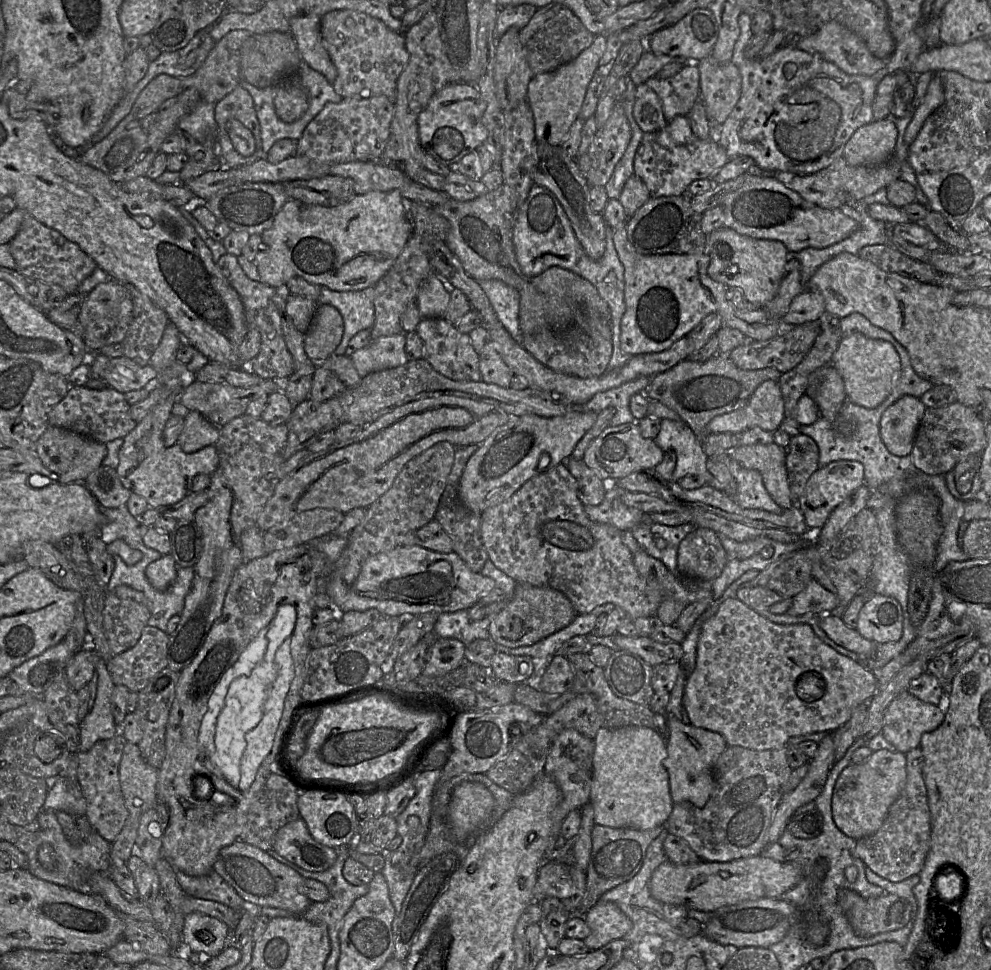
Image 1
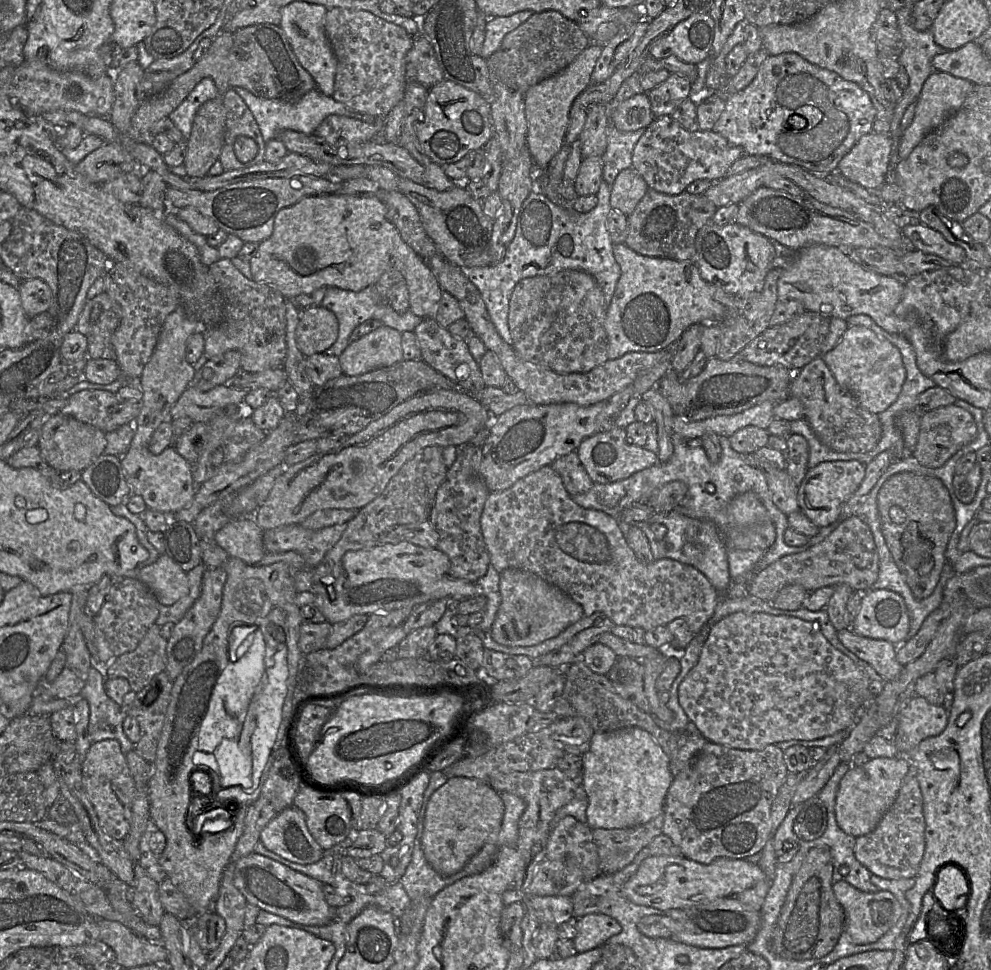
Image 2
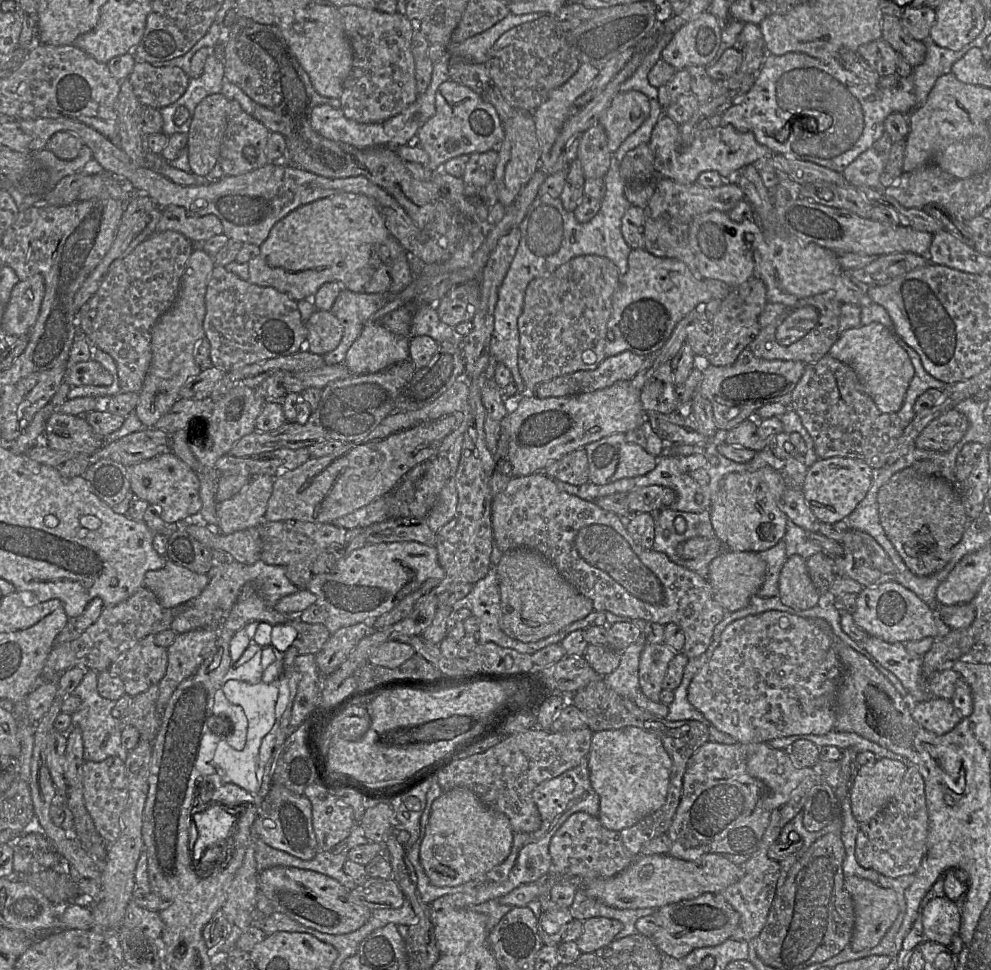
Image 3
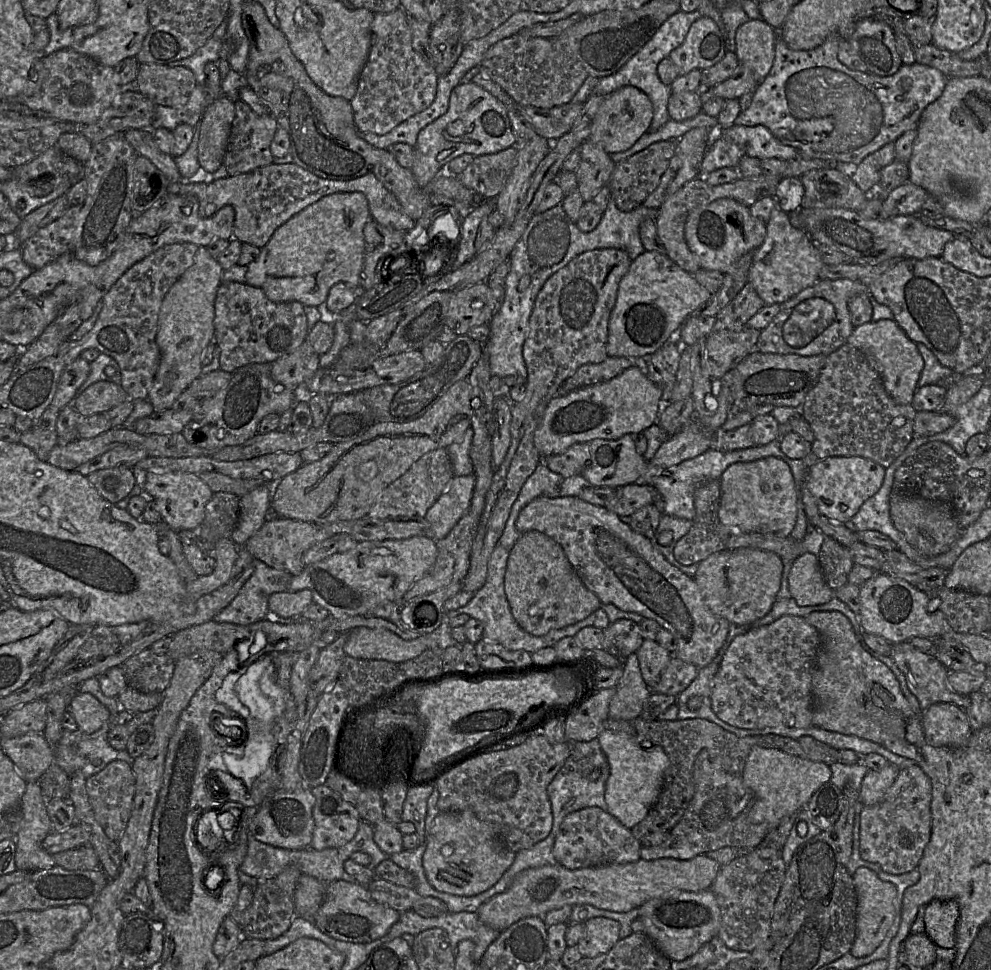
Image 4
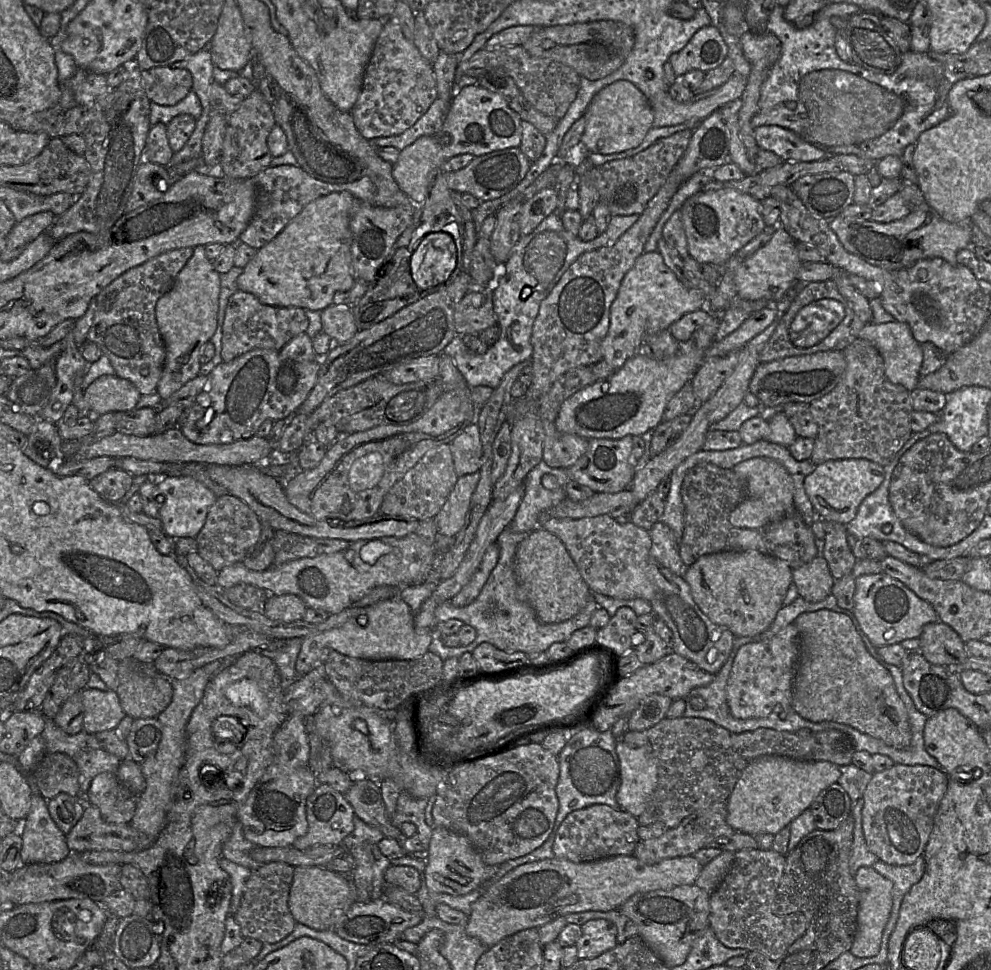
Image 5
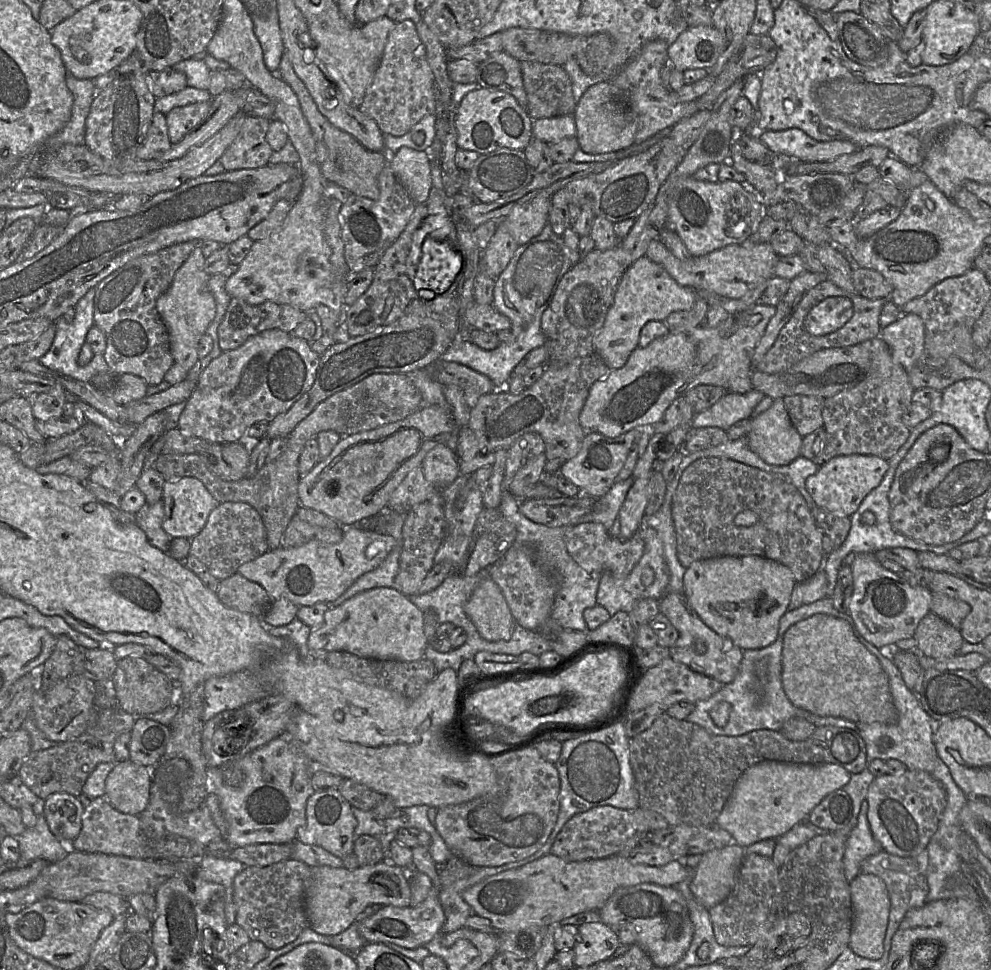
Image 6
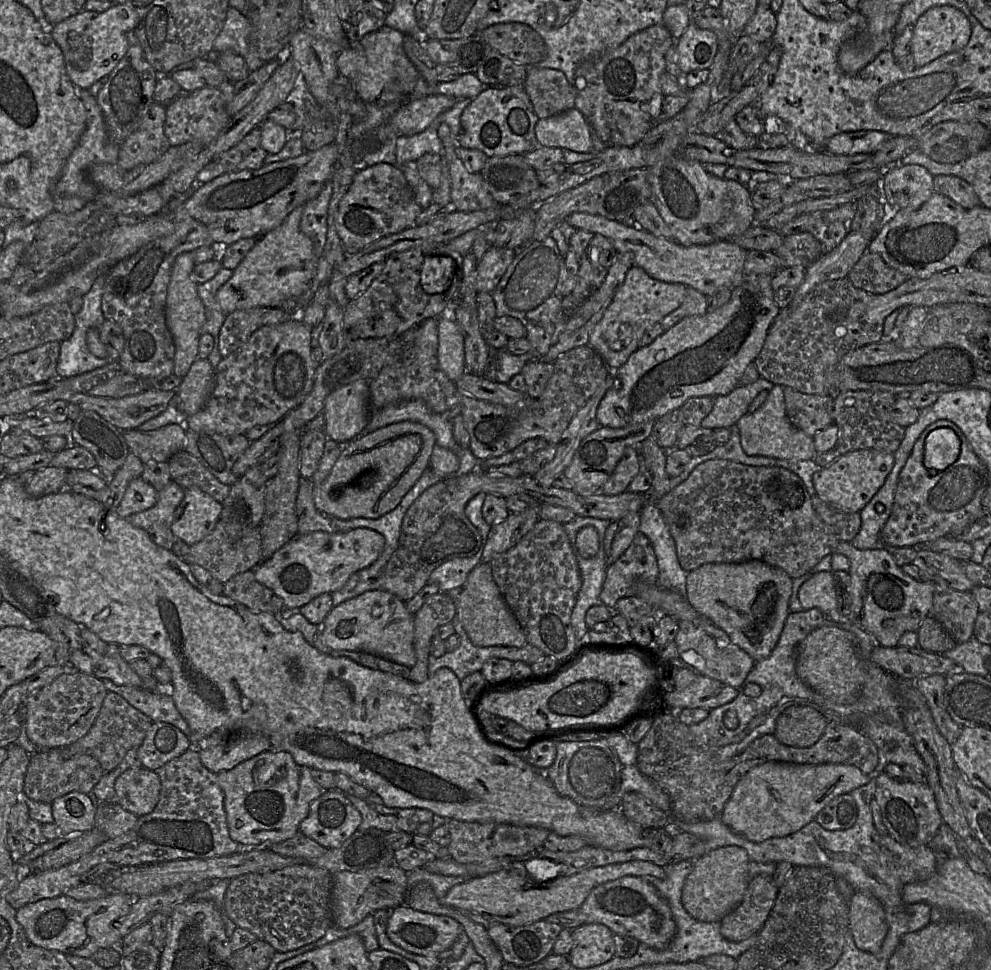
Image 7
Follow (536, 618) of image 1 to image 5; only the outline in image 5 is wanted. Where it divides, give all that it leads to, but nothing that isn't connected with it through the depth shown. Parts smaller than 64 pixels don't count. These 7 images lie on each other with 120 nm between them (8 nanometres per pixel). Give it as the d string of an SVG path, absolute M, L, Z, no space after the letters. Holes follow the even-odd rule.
M542 527L533 529L518 545L515 572L518 598L527 601L543 623L559 623L574 617L593 596L563 542Z

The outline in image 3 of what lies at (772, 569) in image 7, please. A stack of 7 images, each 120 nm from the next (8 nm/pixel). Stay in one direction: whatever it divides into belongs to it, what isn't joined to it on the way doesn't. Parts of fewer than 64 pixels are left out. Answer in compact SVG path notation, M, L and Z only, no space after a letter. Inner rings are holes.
M725 550L712 560L709 565L707 580L717 602L727 612L745 608L761 587L767 565L759 553L750 551Z

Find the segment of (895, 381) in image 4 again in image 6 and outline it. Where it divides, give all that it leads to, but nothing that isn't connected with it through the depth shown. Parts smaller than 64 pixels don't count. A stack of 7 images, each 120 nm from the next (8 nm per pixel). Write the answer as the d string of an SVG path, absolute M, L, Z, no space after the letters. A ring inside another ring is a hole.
M913 313L901 315L879 335L889 346L893 360L905 371L925 356L925 336L923 320Z

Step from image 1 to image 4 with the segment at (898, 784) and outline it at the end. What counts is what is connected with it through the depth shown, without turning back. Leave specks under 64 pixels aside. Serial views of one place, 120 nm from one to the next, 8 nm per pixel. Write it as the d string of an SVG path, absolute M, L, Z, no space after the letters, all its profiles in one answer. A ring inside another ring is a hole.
M888 764L880 770L869 770L862 781L859 801L864 806L880 802L894 783L899 771L900 769L893 764Z

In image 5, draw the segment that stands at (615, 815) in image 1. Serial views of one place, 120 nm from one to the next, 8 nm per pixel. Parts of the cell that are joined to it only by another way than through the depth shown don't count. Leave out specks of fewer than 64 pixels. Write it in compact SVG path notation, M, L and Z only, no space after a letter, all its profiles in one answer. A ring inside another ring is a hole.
M622 740L617 741L616 752L621 769L621 784L616 799L622 809L638 818L657 787L657 765L644 749L631 747Z

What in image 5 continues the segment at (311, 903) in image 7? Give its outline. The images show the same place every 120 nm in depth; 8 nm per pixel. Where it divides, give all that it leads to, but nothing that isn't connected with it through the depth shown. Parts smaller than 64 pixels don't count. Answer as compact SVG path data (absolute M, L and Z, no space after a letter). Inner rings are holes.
M270 862L252 870L245 883L240 907L234 915L244 938L253 938L263 944L274 944L294 930L297 922L289 909L294 869L294 866L285 862Z

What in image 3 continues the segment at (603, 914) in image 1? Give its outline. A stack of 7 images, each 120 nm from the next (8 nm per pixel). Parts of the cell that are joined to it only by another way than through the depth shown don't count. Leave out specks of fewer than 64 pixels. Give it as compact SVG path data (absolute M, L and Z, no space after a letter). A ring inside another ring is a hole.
M592 917L583 921L582 934L575 942L581 953L592 953L613 942L623 927L616 919Z

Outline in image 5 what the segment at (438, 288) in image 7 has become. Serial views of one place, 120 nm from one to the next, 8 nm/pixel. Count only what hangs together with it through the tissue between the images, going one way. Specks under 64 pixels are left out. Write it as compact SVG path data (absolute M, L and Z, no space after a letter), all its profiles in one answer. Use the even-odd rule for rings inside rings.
M447 232L429 234L410 258L410 273L416 286L430 290L448 282L456 267L456 244Z

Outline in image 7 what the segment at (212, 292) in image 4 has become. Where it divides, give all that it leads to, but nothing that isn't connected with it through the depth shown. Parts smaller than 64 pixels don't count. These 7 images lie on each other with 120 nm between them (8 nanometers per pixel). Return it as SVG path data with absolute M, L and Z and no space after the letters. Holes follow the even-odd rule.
M194 251L183 252L173 263L166 299L166 324L175 344L174 371L175 376L183 378L192 364L199 358L199 339L201 328L206 321L205 307L197 291L198 284L191 279L195 267Z

